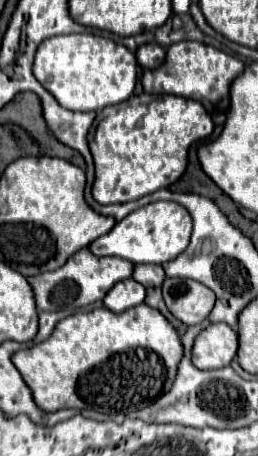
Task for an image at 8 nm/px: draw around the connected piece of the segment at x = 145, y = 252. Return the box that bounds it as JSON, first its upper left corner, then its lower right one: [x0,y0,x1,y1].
[88,202,190,264]

